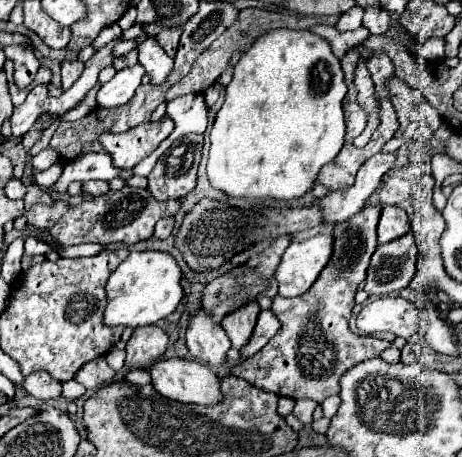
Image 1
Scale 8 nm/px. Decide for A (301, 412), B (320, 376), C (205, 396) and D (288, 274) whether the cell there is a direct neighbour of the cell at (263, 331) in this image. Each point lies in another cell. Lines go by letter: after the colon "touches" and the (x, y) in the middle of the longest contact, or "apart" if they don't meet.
A: apart
B: touches (271, 338)
C: apart
D: apart

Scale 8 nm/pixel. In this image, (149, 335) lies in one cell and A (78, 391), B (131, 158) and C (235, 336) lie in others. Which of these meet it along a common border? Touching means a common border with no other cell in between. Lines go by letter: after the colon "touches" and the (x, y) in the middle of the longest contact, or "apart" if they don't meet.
A: apart
B: apart
C: apart

